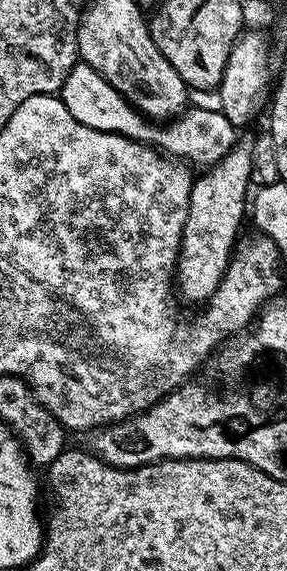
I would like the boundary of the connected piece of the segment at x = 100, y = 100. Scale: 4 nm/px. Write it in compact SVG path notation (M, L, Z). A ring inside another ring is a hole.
M82 61L76 62L70 69L66 81L59 89L58 98L64 102L66 109L70 109L70 117L74 117L74 121L82 121L82 125L90 125L90 129L118 133L122 137L146 143L177 160L187 161L193 168L200 167L196 169L214 166L218 160L226 157L238 138L238 128L221 111L198 109L195 105L181 111L171 121L153 121L131 107L122 93L118 93L118 89L114 89L114 85L106 81L106 77L102 77Z

